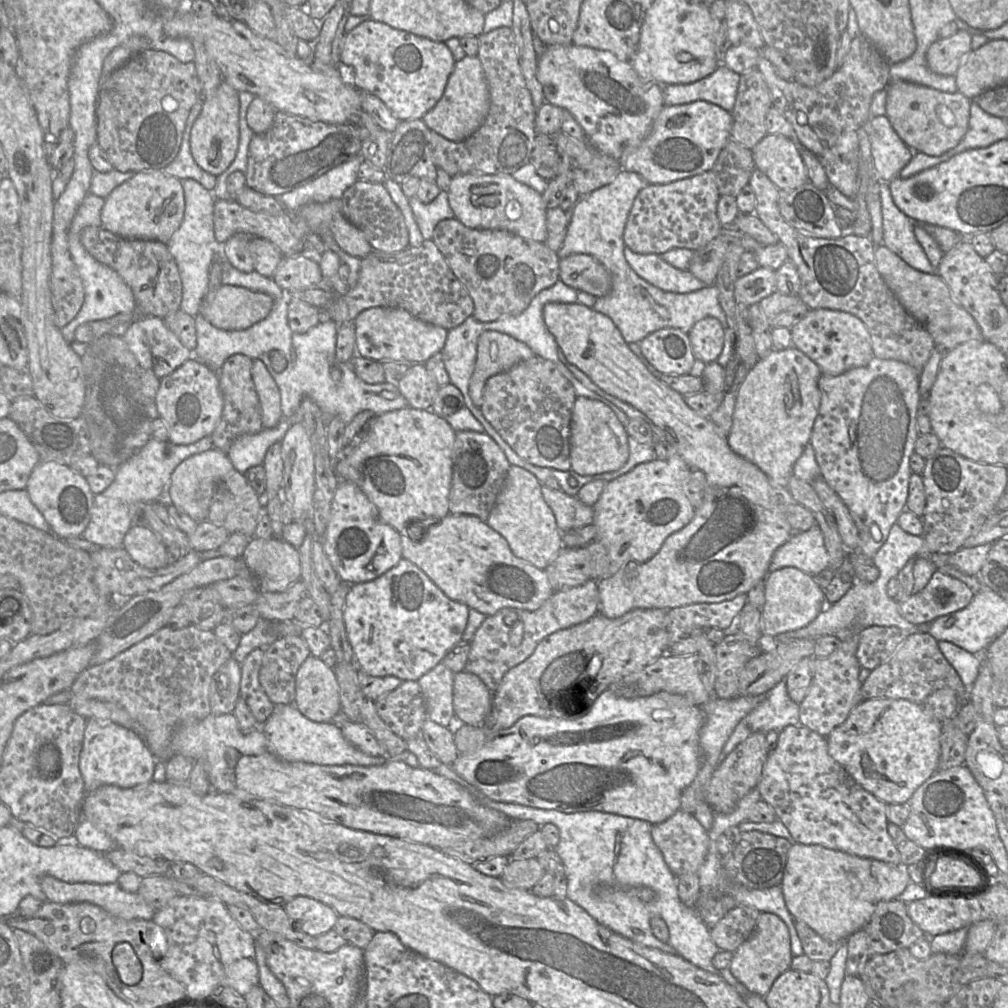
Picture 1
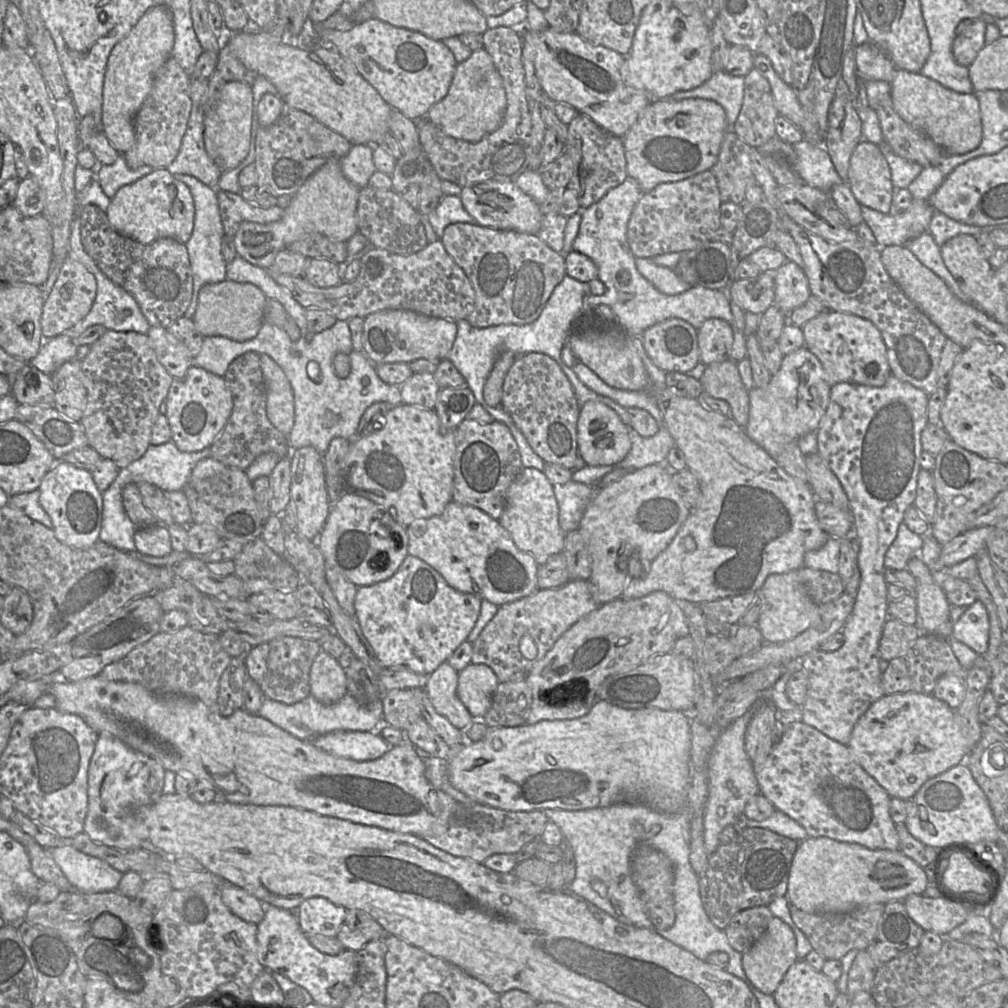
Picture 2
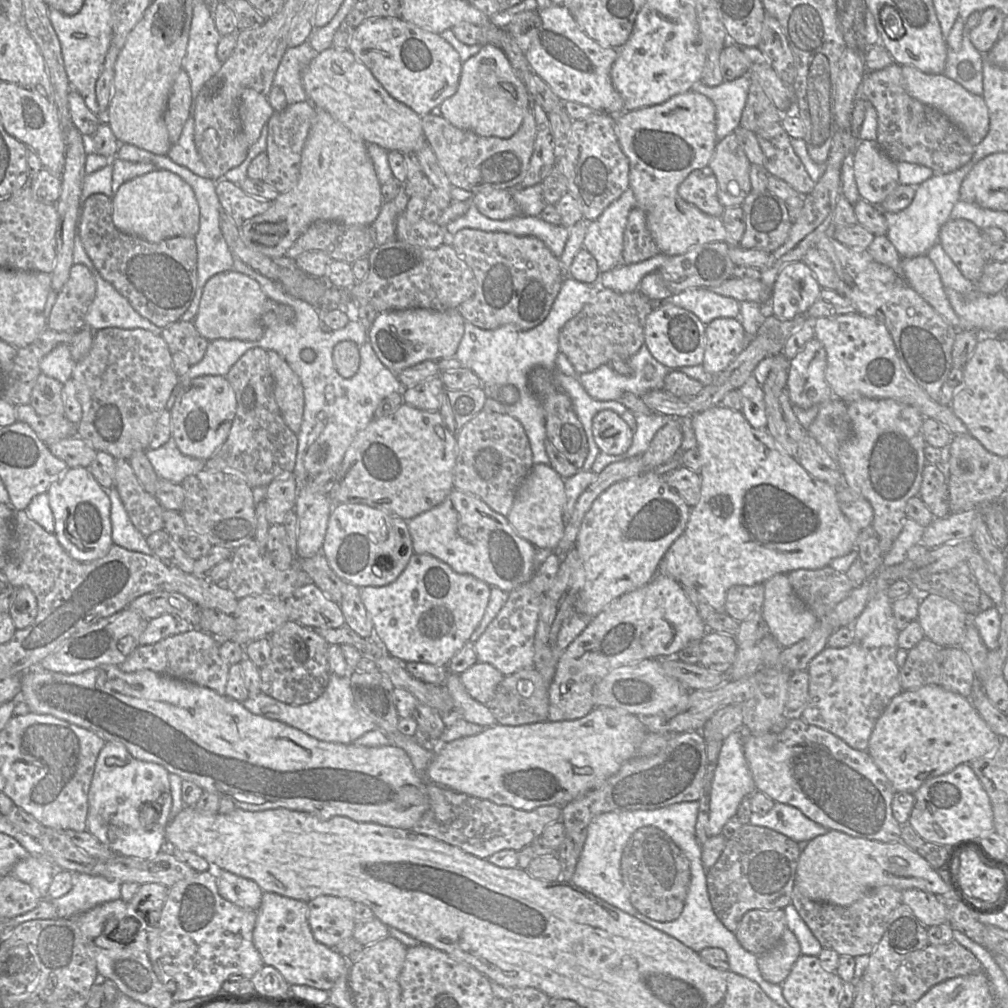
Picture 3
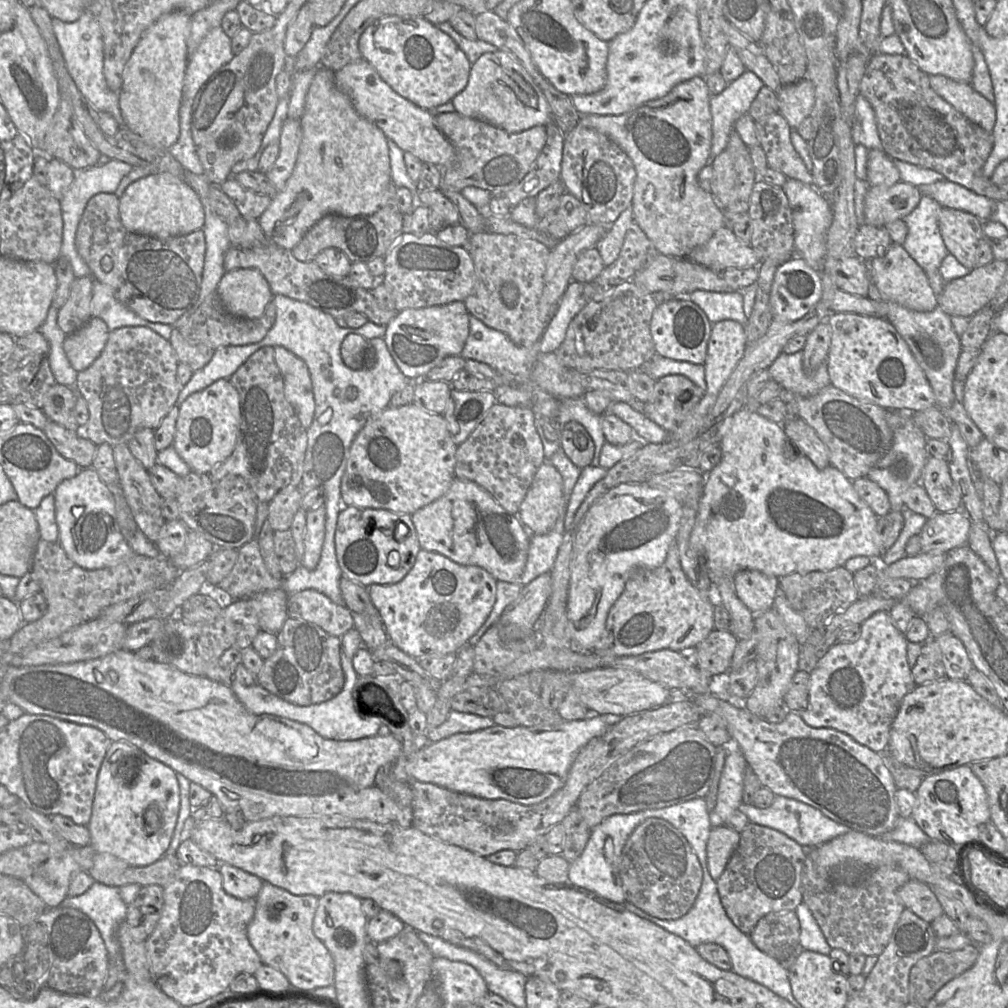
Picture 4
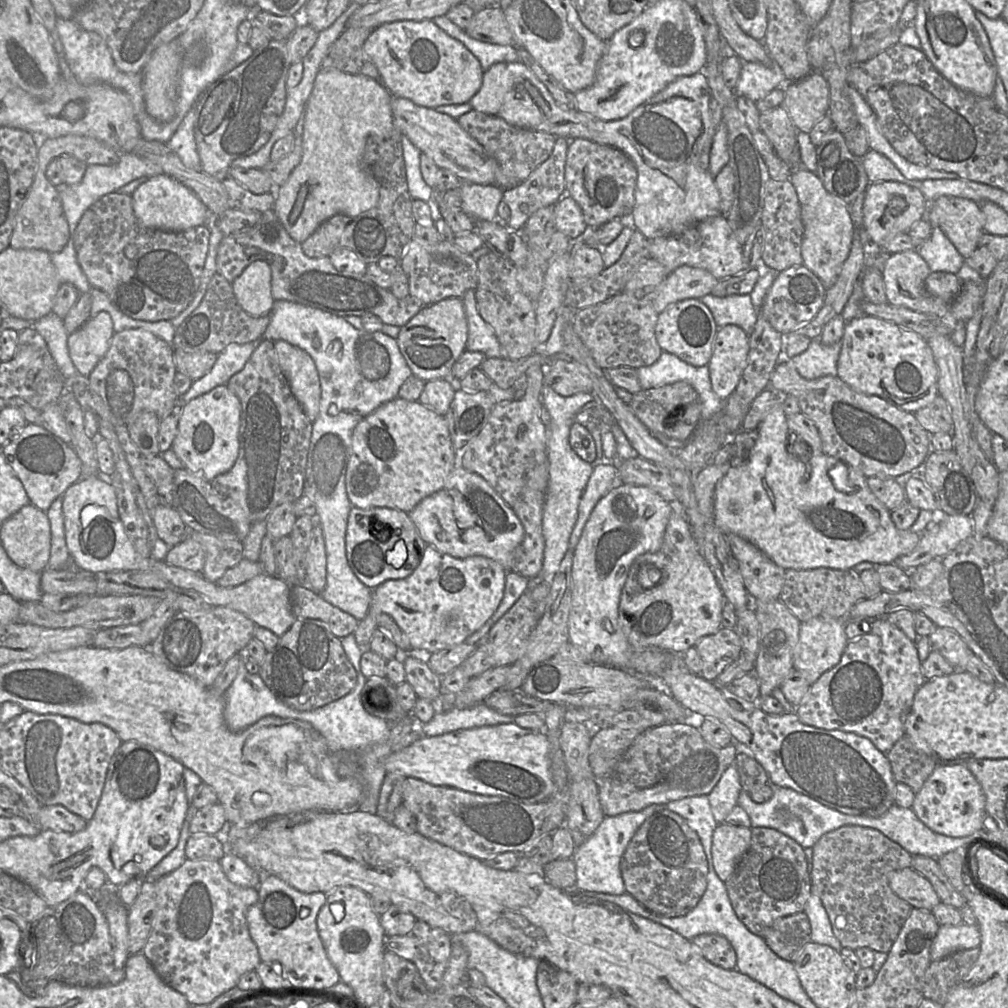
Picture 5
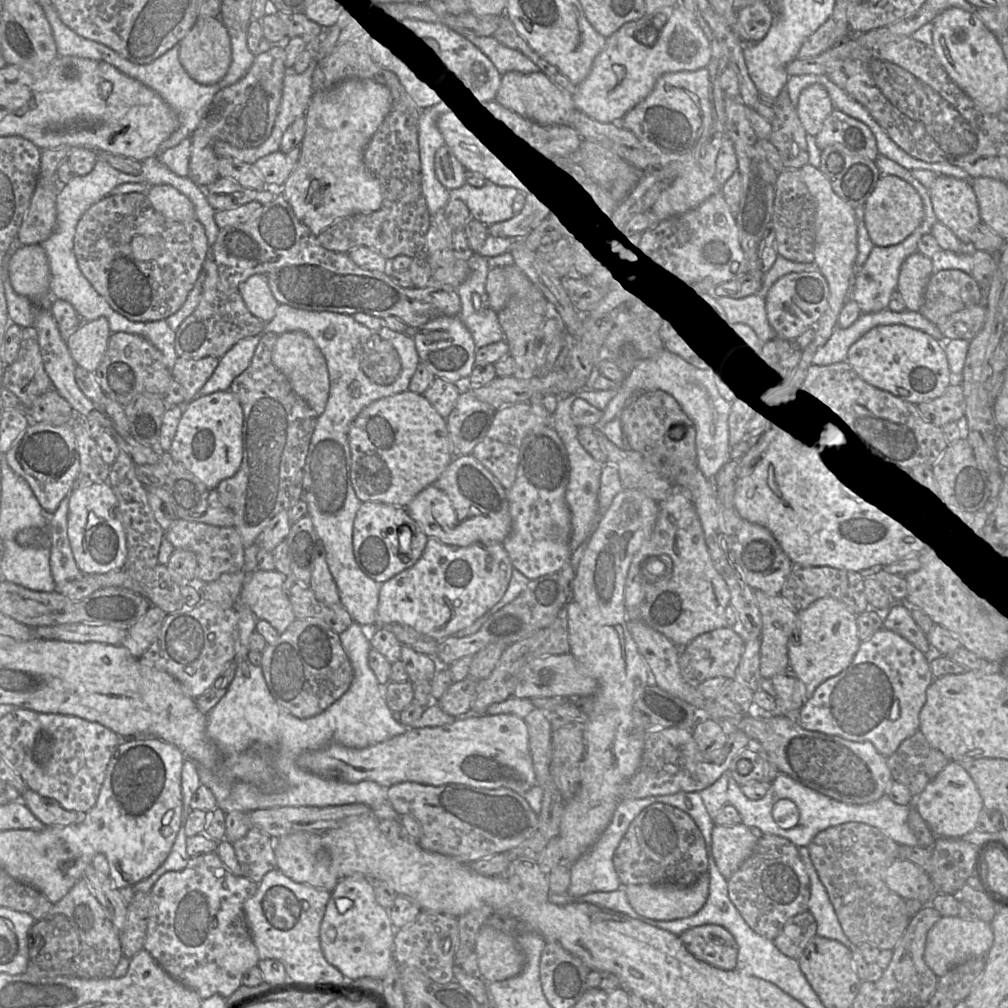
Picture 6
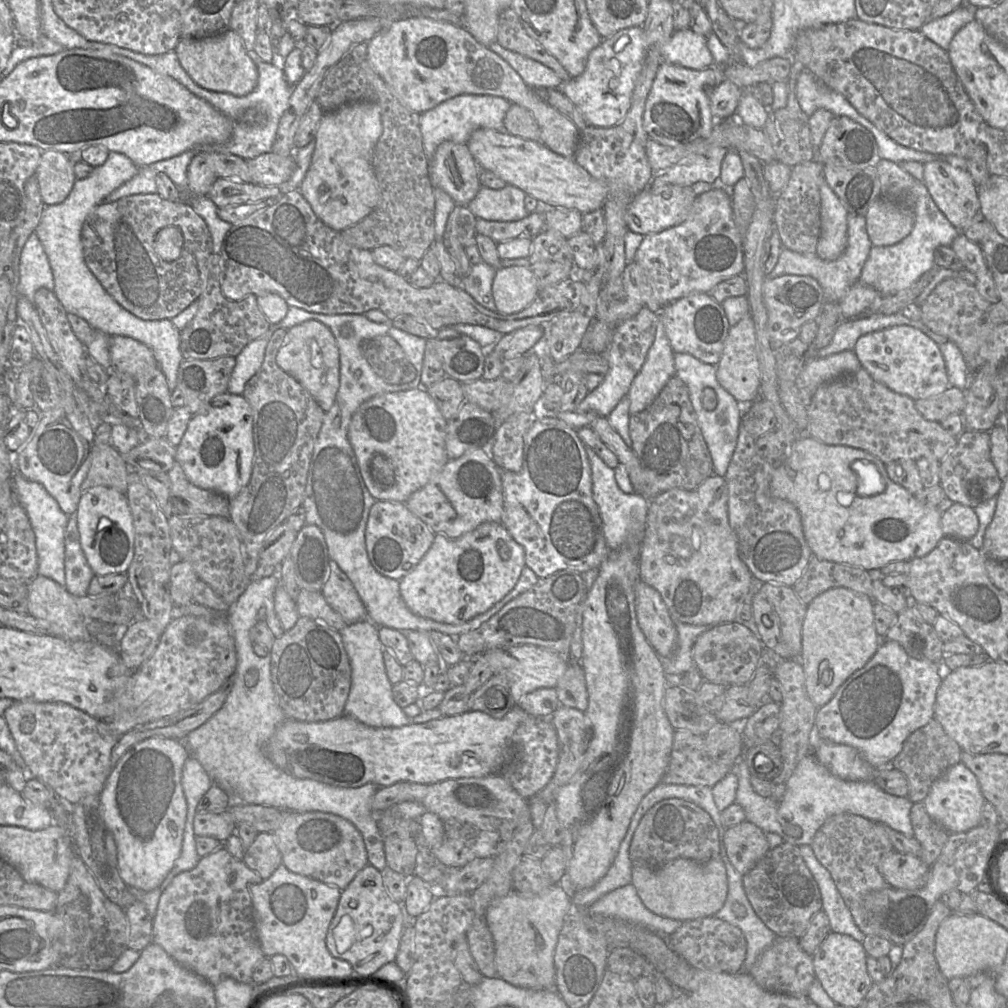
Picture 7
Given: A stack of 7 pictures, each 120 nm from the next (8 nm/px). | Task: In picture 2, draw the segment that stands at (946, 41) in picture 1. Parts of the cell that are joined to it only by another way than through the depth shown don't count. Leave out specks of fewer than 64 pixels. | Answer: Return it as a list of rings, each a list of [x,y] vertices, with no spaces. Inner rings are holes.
[[[975,19],[963,33],[956,36],[952,45],[952,54],[958,64],[969,66],[975,60],[985,45],[986,26],[984,20]]]

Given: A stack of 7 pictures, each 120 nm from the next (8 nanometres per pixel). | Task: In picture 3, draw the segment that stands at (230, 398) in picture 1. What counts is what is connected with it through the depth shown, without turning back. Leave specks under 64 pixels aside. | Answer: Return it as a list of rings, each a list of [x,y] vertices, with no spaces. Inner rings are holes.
[[[259,347],[248,350],[225,377],[236,395],[236,414],[227,439],[206,460],[205,470],[236,470],[252,489],[267,487],[276,477],[293,473],[298,447],[297,434],[285,424],[275,400],[274,378],[269,369],[267,350]]]

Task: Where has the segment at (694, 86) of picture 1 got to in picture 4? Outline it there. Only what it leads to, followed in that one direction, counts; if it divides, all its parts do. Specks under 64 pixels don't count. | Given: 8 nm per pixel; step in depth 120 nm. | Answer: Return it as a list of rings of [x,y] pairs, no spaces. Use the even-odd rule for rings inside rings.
[[[746,69],[737,79],[728,83],[721,93],[710,97],[712,145],[709,164],[725,150],[735,122],[748,112],[752,101],[763,86],[763,81]]]

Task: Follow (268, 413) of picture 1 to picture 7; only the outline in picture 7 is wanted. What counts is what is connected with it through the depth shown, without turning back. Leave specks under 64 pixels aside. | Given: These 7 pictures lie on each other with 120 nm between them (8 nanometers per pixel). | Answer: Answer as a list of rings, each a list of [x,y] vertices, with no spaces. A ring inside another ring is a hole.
[[[309,320],[288,329],[276,362],[310,393],[325,413],[330,410],[339,388],[340,360],[336,339],[327,326]]]

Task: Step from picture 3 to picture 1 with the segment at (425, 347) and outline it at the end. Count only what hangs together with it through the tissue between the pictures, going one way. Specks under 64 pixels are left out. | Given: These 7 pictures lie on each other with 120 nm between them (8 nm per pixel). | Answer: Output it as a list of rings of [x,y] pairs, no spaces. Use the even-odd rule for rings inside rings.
[[[374,307],[353,321],[356,355],[382,362],[422,363],[442,351],[448,330],[426,323],[400,308]]]

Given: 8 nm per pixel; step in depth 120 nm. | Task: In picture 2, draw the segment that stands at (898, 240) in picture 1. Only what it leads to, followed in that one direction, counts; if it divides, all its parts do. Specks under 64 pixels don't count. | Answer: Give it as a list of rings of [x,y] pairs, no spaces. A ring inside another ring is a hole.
[[[926,231],[911,239],[905,246],[923,265],[939,276],[958,299],[964,303],[971,303],[946,267],[941,255],[941,247],[935,242],[929,232]]]

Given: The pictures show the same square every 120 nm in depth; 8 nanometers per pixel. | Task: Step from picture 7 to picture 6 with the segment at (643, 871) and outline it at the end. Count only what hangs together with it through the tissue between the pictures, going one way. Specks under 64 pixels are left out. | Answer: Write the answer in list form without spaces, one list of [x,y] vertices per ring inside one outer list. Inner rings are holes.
[[[709,873],[702,874],[698,880],[687,887],[669,883],[639,884],[622,887],[626,891],[629,903],[640,915],[661,921],[687,918],[697,913],[706,903],[709,896]]]

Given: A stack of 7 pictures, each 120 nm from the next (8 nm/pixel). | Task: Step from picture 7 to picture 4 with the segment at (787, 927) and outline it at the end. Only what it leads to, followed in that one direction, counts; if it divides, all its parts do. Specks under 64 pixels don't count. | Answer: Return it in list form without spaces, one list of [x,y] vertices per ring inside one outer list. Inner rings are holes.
[[[749,822],[740,832],[739,844],[716,884],[727,916],[742,933],[749,936],[763,916],[769,913],[795,911],[802,903],[801,872],[805,859],[802,846],[775,829]]]

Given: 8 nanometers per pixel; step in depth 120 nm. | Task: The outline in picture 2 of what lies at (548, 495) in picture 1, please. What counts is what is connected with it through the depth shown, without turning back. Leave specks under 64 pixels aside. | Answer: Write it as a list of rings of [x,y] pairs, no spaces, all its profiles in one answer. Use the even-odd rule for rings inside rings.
[[[575,481],[553,484],[559,509],[559,525],[568,533],[579,527],[583,513],[595,494],[595,486]]]

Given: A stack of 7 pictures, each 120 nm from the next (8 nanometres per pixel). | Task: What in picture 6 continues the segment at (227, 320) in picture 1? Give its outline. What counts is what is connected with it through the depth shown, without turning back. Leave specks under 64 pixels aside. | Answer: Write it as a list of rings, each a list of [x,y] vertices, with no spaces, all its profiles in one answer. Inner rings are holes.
[[[264,274],[249,277],[240,285],[239,293],[248,310],[264,323],[274,317],[279,303],[274,298]]]

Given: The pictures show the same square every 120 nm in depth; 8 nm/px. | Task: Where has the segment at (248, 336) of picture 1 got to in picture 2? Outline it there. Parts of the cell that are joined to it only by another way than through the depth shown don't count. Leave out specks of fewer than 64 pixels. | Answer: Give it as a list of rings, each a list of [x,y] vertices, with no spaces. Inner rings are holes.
[[[236,256],[231,262],[227,263],[226,280],[251,283],[257,286],[267,299],[275,299],[280,302],[298,325],[301,337],[298,340],[292,340],[285,330],[266,322],[262,324],[258,334],[247,341],[235,341],[223,336],[204,337],[201,350],[193,357],[192,365],[223,377],[230,363],[242,354],[256,352],[270,356],[284,371],[294,394],[294,426],[288,435],[292,451],[311,446],[321,455],[324,455],[333,438],[342,437],[352,440],[356,437],[360,419],[366,409],[372,404],[386,402],[391,406],[396,406],[402,403],[400,387],[383,382],[376,373],[375,364],[368,356],[363,351],[353,351],[348,321],[337,320],[332,327],[316,334],[310,334],[307,330],[306,309],[292,297],[286,288],[276,283],[266,269],[255,266],[240,256]],[[337,353],[345,353],[350,357],[351,370],[345,379],[338,378],[333,368],[333,358]]]

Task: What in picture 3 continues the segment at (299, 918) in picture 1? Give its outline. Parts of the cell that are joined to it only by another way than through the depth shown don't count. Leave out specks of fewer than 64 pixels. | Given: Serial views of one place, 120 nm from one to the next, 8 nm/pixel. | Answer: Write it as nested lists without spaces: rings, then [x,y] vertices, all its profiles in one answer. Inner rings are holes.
[[[322,895],[307,904],[308,923],[316,941],[334,949],[340,942],[352,938],[356,925],[354,902]]]

